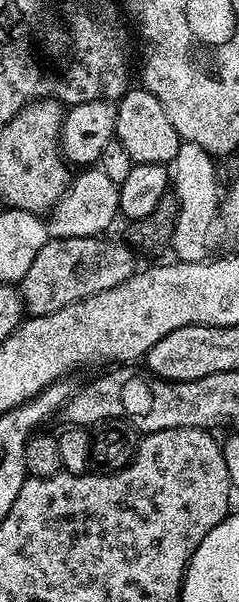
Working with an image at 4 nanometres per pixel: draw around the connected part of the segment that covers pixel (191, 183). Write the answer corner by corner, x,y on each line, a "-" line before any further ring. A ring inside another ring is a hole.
181,142
178,153
172,162
172,191
179,205
179,213
176,215
174,236
169,243
170,251
179,262
201,263
209,260
216,252
218,241
222,239
222,223
219,218
222,191
218,189
216,167
214,157
208,151
202,149
196,142

